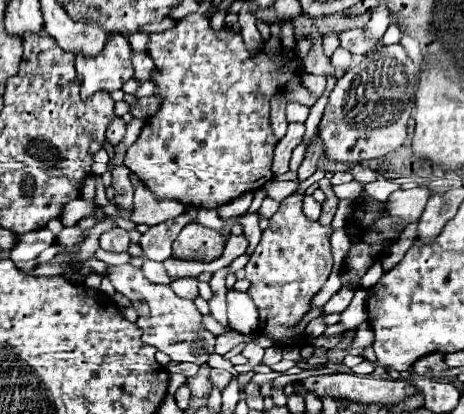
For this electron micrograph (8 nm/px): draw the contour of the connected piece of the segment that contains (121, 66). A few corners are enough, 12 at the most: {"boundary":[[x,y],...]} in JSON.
{"boundary":[[110,34],[102,54],[86,58],[88,100],[120,90],[134,68],[130,42]]}

